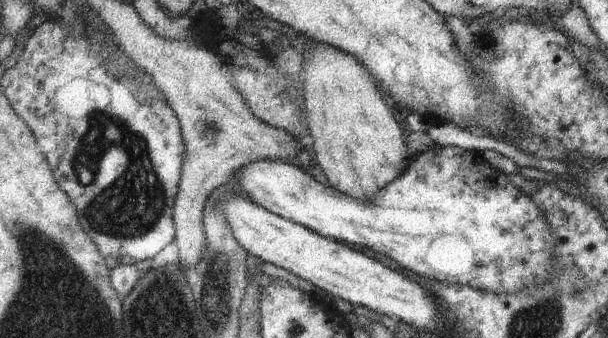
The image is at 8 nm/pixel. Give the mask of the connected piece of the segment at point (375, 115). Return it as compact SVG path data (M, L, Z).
M314 40L308 42L312 48L312 56L306 53L306 70L304 70L304 98L305 108L303 116L309 126L309 142L313 143L318 157L319 166L323 169L327 178L333 187L338 188L340 192L356 198L356 200L372 200L380 194L384 186L388 186L392 180L400 177L406 169L406 162L409 162L410 156L408 148L402 140L402 130L380 96L374 80L364 72L364 68L344 50L318 44Z

